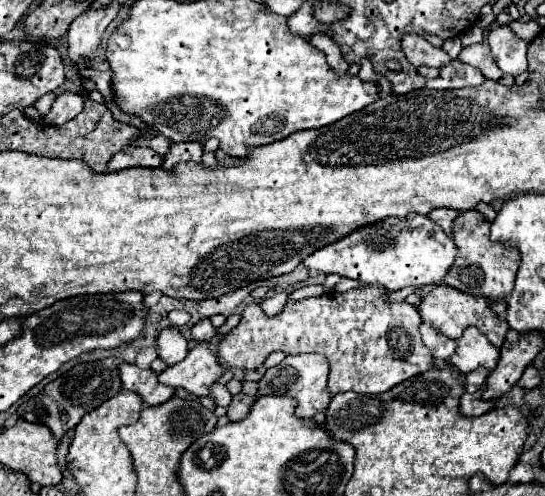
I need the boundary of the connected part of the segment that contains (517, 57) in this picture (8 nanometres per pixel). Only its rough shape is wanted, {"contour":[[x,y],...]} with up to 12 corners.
{"contour":[[507,25],[491,29],[487,41],[503,73],[527,69],[529,43]]}

